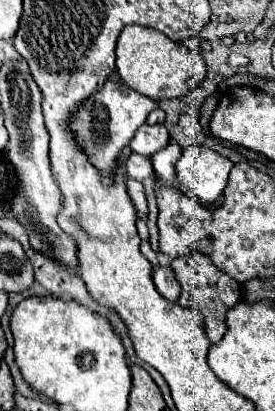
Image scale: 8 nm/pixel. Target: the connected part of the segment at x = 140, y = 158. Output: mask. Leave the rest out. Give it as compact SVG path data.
M132 153L126 161L126 173L128 177L132 179L138 179L138 181L144 181L146 177L152 177L152 161L144 155L138 155L138 153Z

